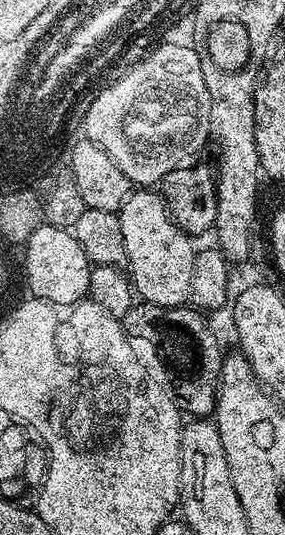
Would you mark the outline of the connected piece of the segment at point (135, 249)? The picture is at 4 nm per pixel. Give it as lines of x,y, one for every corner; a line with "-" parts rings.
137,189
126,197
118,214
126,249
127,274
133,290
144,302
180,307
191,295
194,240
169,215
165,200
153,189

